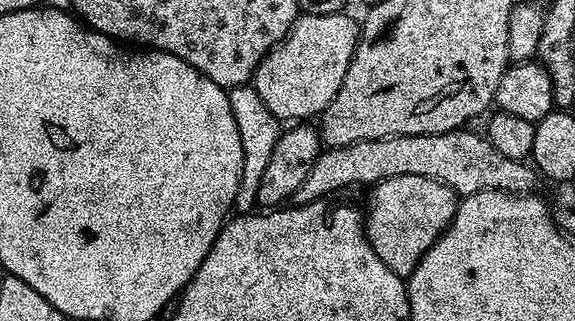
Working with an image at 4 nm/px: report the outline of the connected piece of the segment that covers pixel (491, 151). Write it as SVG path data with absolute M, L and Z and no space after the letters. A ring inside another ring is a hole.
M461 128L445 134L403 134L397 138L379 138L366 140L349 146L334 146L325 149L318 156L314 168L310 168L310 176L302 180L302 188L298 188L294 199L295 205L304 206L307 202L316 202L320 198L328 198L335 190L344 190L347 186L371 187L390 176L426 176L435 182L446 184L457 195L476 194L480 190L507 190L510 194L527 194L535 191L538 174L527 161L510 160L510 156L502 156L498 148L488 142L487 137L471 134L471 129Z

